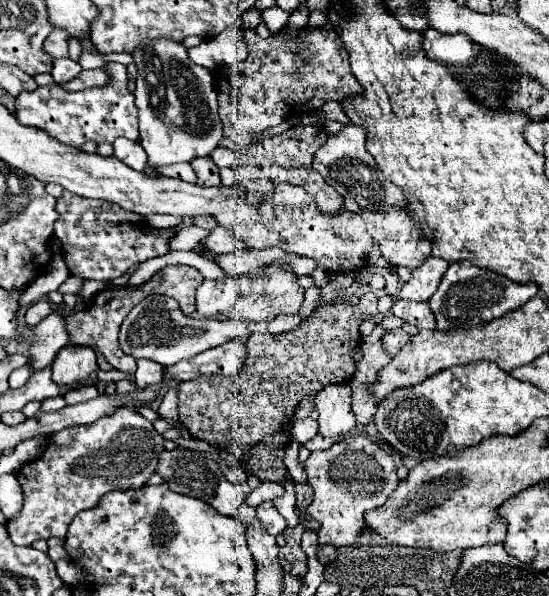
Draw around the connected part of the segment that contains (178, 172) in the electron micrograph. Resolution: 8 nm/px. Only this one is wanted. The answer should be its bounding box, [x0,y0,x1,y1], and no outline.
[159,163,196,183]

